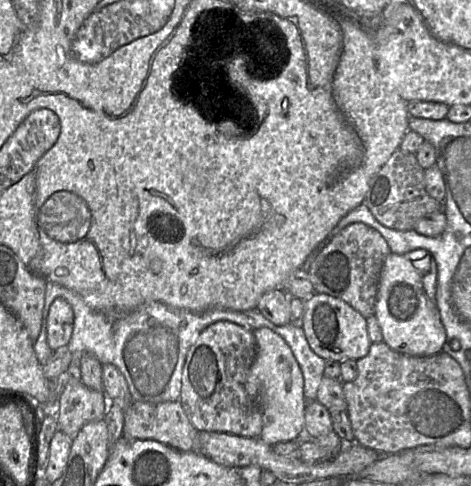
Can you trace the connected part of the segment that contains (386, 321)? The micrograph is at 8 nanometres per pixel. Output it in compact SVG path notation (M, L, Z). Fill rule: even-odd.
M427 250L390 253L379 283L375 314L384 342L393 350L412 356L431 356L443 351L446 331L436 301L437 265Z

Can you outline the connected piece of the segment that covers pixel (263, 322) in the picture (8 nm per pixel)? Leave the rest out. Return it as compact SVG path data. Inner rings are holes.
M48 282L41 330L34 344L35 354L41 364L48 361L53 354L47 342L47 317L57 297L65 299L74 313L73 333L67 345L72 354L68 374L80 374L81 357L87 353L92 354L102 365L113 364L118 368L126 379L133 401L154 404L178 401L182 388L183 367L190 346L206 327L222 320L236 323L252 333L258 328L267 327L281 335L291 348L303 373L306 404L308 401L317 401L317 392L324 377L326 360L311 349L302 327L295 327L290 323L277 326L256 308L247 311L214 308L196 313L153 301L127 315L112 318L90 308L78 294L68 288Z

